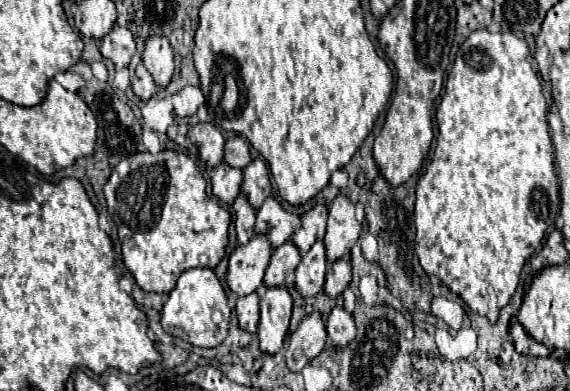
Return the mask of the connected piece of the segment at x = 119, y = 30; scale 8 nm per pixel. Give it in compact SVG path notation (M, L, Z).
M114 26L110 30L110 34L106 34L100 40L100 54L106 60L114 62L116 70L126 68L130 64L130 58L134 56L134 52L136 52L136 42L134 42L134 36L128 28Z

